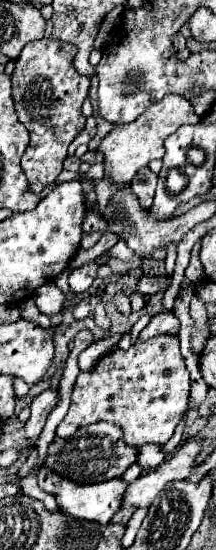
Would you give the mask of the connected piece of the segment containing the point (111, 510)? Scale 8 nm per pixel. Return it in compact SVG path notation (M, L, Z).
M33 448L29 452L29 458L19 468L19 476L35 474L39 488L43 492L49 492L49 494L53 494L57 498L59 510L63 514L73 516L77 520L93 520L93 522L99 522L99 524L107 524L115 516L115 512L119 510L119 506L121 506L121 494L125 492L125 486L127 486L119 478L105 480L105 482L97 482L97 484L75 484L71 480L65 480L65 478L53 474L51 470L43 468L43 466L37 466L37 460L39 460L39 452L37 452L37 448Z

